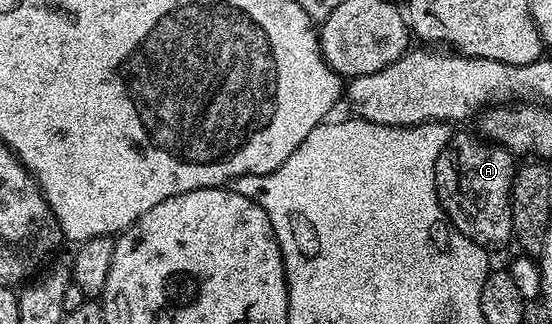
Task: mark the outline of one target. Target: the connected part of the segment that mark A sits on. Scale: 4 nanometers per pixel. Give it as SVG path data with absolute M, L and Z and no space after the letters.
M456 134L441 149L435 166L435 188L452 228L469 237L469 241L494 249L510 244L513 239L511 188L515 185L517 159L504 147L475 139Z

